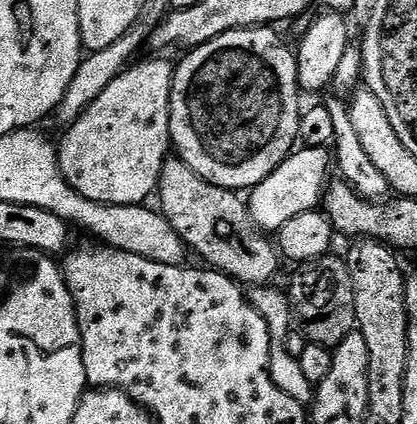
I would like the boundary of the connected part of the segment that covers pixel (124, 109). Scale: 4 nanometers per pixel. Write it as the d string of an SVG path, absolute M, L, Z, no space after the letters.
M153 56L146 62L137 60L122 70L120 76L111 80L103 92L68 127L65 139L59 142L56 159L61 163L61 171L75 188L87 200L103 204L127 204L140 206L154 197L157 181L163 172L165 159L171 154L169 137L169 101L173 87L174 63L164 62L164 57Z

